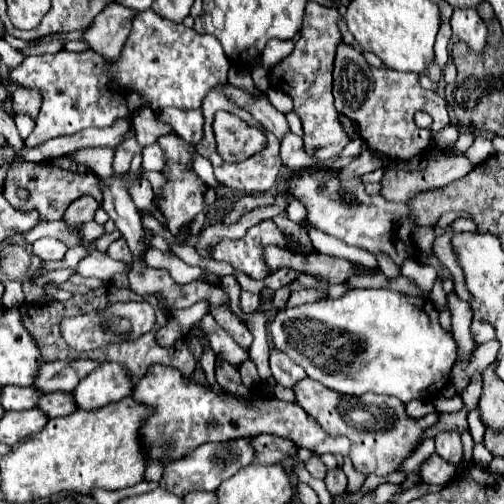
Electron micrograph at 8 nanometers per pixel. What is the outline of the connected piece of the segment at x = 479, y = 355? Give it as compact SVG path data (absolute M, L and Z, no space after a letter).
M485 342L485 344L479 344L479 348L475 348L473 352L473 360L469 364L469 376L479 370L483 372L491 362L495 362L495 354L499 352L499 342Z

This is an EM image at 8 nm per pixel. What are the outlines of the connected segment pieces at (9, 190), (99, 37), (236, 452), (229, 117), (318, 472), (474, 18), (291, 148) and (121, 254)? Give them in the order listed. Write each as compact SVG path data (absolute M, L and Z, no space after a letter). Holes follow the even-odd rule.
M55 158L51 162L39 162L39 164L23 164L23 162L13 162L11 170L7 172L5 178L5 198L11 200L11 204L15 204L15 208L23 208L23 202L15 196L15 188L17 186L27 186L31 190L31 198L25 206L29 208L39 208L41 216L45 220L59 220L65 212L65 208L77 200L79 196L95 196L101 202L101 194L99 194L99 186L97 186L97 176L85 166L75 164L69 158Z
M113 2L95 16L93 24L85 30L83 40L87 40L87 44L93 46L97 54L103 54L103 58L115 60L123 50L123 42L127 40L127 34L131 30L131 18L135 18L135 14L135 10Z
M237 438L231 442L199 446L199 450L191 450L191 454L187 454L187 458L175 460L175 462L189 462L189 466L179 468L179 466L173 466L173 462L171 462L171 466L167 464L159 486L181 498L187 492L195 492L195 490L217 490L223 480L231 478L233 474L237 474L237 470L241 470L253 462L255 450L249 444L251 444L251 438ZM177 480L179 480L179 486L175 486Z
M221 110L213 122L217 150L225 162L241 162L260 152L267 138L263 131L249 126L239 117Z
M311 458L309 462L305 462L305 468L307 468L307 472L313 476L313 478L325 478L327 476L327 468L323 466L323 462L321 460L317 460L317 458Z
M455 10L451 16L451 30L475 54L483 54L483 48L487 44L487 26L475 10Z
M287 132L281 138L281 160L287 166L289 174L297 174L303 170L309 170L317 164L317 160L303 150L303 142L297 134Z
M125 238L115 240L115 242L109 246L107 254L109 254L113 260L123 260L123 262L129 262L129 264L133 262L133 254L131 254L131 250L129 250Z

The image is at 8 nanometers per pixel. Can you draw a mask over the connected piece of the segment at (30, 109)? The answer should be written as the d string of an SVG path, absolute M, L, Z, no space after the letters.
M17 86L17 88L13 88L13 92L11 92L13 114L25 112L25 114L31 114L31 116L35 118L35 116L39 114L37 102L41 102L37 90L23 90L23 86Z

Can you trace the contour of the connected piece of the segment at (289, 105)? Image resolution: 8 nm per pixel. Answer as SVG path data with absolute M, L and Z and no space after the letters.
M269 88L269 90L267 90L267 98L269 98L271 104L273 104L279 112L283 112L283 114L287 114L287 112L293 110L293 102L291 102L291 98L289 98L287 94L279 92L279 90Z

